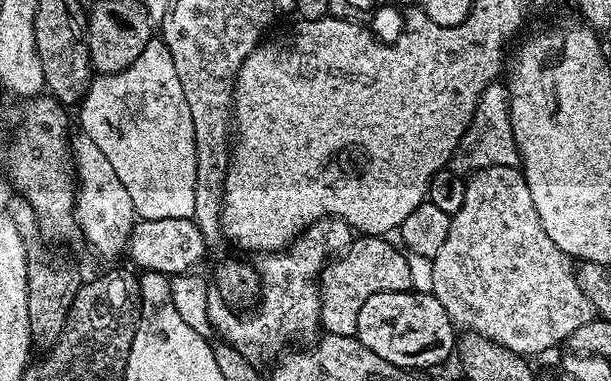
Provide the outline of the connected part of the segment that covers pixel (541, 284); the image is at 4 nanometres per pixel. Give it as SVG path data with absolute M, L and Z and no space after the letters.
M491 166L472 173L466 179L465 185L467 194L463 198L463 210L459 210L451 217L447 230L447 242L443 242L439 254L435 254L431 258L434 266L432 296L439 302L439 306L443 306L443 310L447 310L447 314L453 319L454 325L458 329L479 334L526 358L534 358L533 356L539 355L540 352L555 347L560 340L561 343L568 341L569 336L575 334L575 330L579 330L579 326L583 326L595 318L595 313L587 294L583 294L583 290L579 290L574 263L570 257L559 250L559 246L555 246L555 242L551 242L551 238L547 238L547 230L543 230L543 222L539 222L539 213L535 211L535 201L531 199L531 190L527 190L524 172L520 167Z

